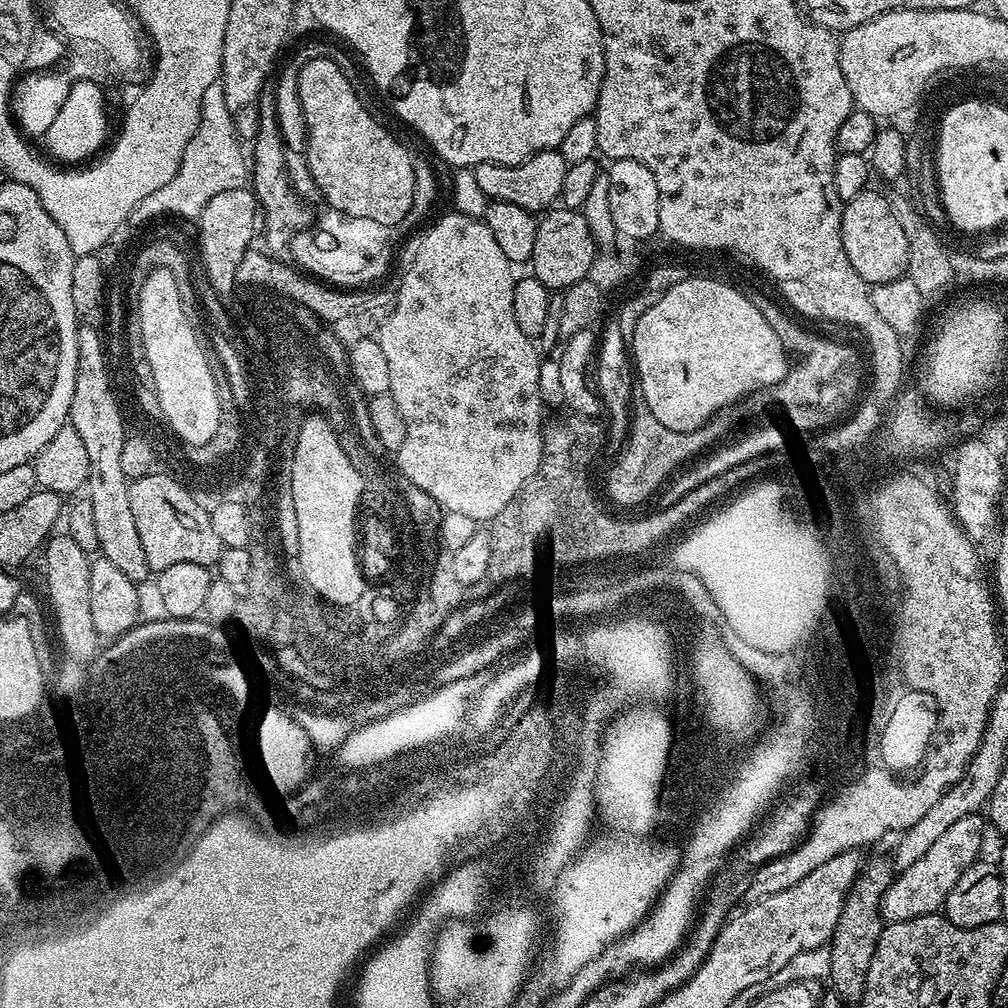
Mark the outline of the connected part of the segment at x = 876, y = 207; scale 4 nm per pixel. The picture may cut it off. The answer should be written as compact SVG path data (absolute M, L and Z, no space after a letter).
M882 191L859 192L844 204L842 214L842 246L850 266L869 286L901 279L907 273L907 240L898 218L892 213L888 197Z

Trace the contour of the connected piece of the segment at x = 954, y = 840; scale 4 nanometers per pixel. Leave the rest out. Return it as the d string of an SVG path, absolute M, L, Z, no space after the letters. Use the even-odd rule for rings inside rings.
M983 815L966 816L952 826L928 850L922 858L908 869L901 871L897 880L887 885L880 900L881 921L897 924L913 920L919 916L939 913L944 907L944 899L954 890L958 878L966 869L975 864L981 855L980 847L984 844L986 820ZM980 852L980 853L979 853Z

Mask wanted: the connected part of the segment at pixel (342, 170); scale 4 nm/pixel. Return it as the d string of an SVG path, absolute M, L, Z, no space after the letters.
M326 56L312 57L300 66L298 88L308 127L308 169L315 187L320 187L330 207L345 212L348 218L368 217L391 225L396 217L404 215L405 209L412 202L412 195L415 194L412 190L412 171L417 165L411 154L368 113L367 106L360 101L352 83L342 69Z

